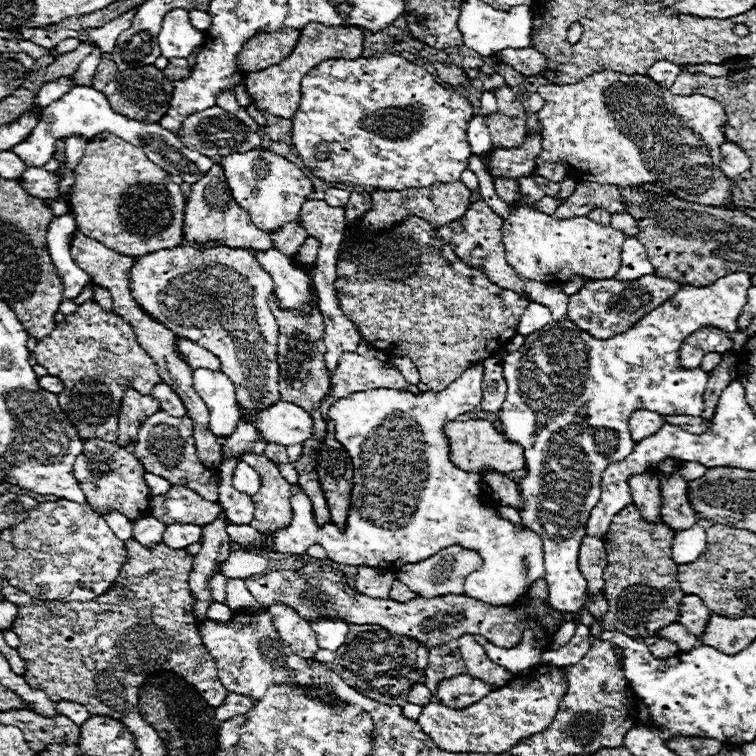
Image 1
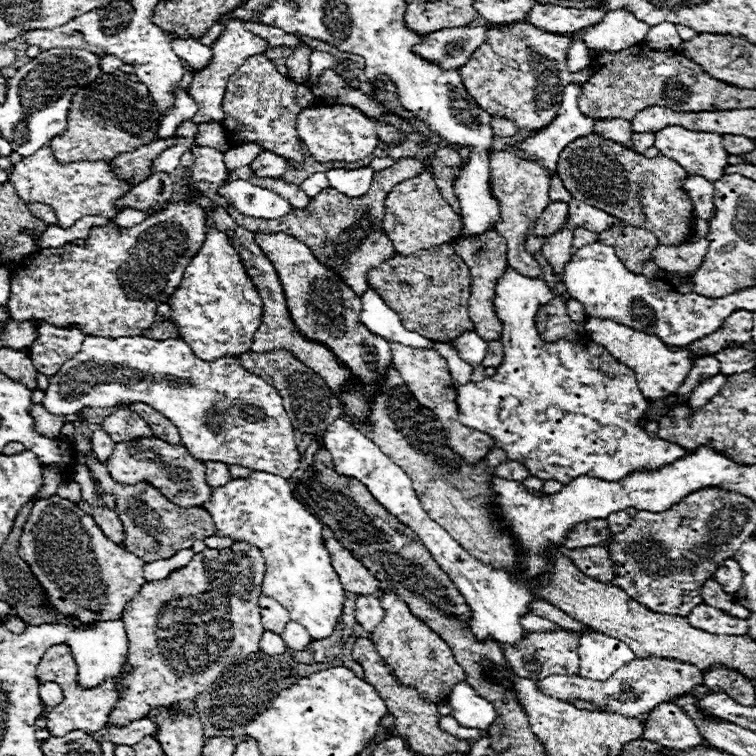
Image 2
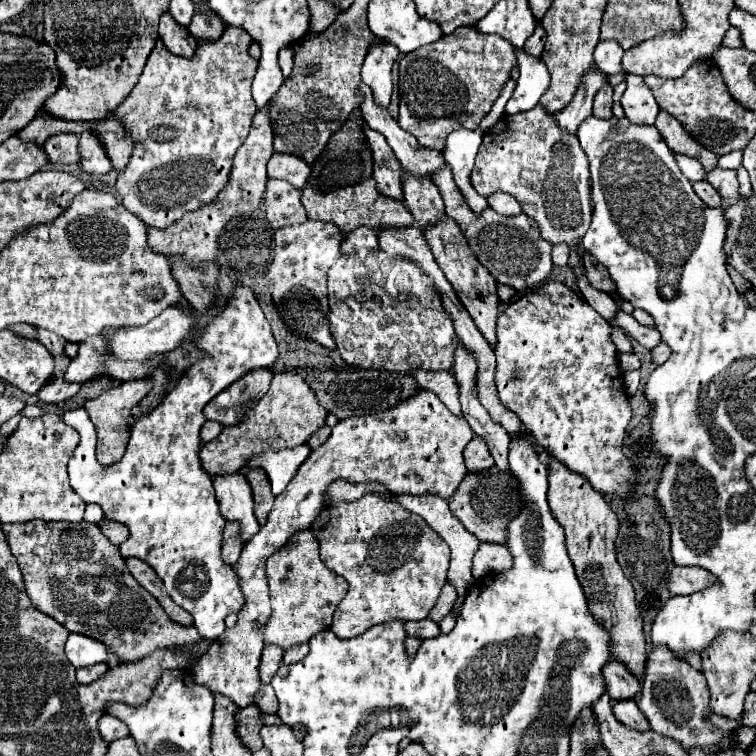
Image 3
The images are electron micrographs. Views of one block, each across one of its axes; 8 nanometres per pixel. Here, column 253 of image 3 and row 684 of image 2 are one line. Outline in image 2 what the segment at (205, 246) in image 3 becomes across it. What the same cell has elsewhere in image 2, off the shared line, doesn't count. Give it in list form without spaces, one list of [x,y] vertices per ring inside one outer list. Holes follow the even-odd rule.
[[[236,542],[224,550],[206,548],[204,552],[196,554],[188,566],[172,572],[168,578],[160,582],[146,582],[122,612],[122,622],[128,636],[128,656],[122,668],[124,694],[116,710],[112,710],[108,726],[130,724],[160,704],[192,700],[210,688],[210,684],[220,678],[224,668],[228,668],[232,662],[258,652],[260,638],[264,634],[258,606],[264,572],[266,564],[262,552],[248,542]]]

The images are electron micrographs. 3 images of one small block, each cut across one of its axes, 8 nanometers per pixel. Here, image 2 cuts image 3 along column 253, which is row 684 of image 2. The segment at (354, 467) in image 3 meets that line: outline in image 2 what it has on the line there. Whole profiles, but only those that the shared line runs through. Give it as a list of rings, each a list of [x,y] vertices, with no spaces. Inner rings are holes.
[[[636,658],[616,670],[616,674],[612,674],[612,678],[604,682],[580,676],[548,676],[544,680],[538,680],[536,684],[544,694],[550,694],[560,700],[572,702],[572,698],[586,698],[586,702],[592,702],[594,706],[604,706],[606,712],[618,712],[628,718],[640,718],[660,702],[670,702],[672,698],[680,698],[680,694],[692,694],[696,686],[704,684],[704,676],[692,664],[668,658]]]

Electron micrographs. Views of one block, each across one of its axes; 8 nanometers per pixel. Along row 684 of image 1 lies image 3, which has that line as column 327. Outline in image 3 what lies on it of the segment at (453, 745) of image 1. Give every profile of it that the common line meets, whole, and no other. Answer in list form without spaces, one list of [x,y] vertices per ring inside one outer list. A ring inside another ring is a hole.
[[[368,492],[354,502],[324,506],[316,516],[314,524],[310,526],[310,530],[320,544],[322,562],[336,574],[344,576],[346,582],[350,584],[344,600],[338,604],[334,612],[334,622],[330,628],[340,639],[354,638],[368,628],[394,618],[404,620],[426,618],[432,606],[436,604],[442,586],[446,584],[448,560],[450,560],[448,544],[444,544],[444,540],[436,532],[432,532],[432,528],[424,522],[424,518],[408,512],[394,500],[384,500],[382,496],[376,496],[376,492]]]

